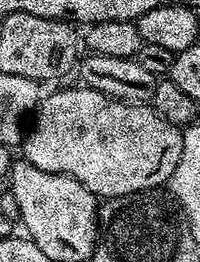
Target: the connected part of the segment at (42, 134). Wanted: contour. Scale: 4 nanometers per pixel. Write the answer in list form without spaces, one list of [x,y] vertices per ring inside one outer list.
[[[83,84],[75,85],[69,90],[56,90],[41,97],[34,111],[34,121],[22,143],[23,161],[34,164],[34,168],[42,168],[42,172],[65,174],[78,180],[100,200],[163,187],[171,179],[174,168],[178,168],[182,156],[184,136],[181,127],[158,116],[151,105],[119,102],[117,98],[107,98],[102,92]]]

